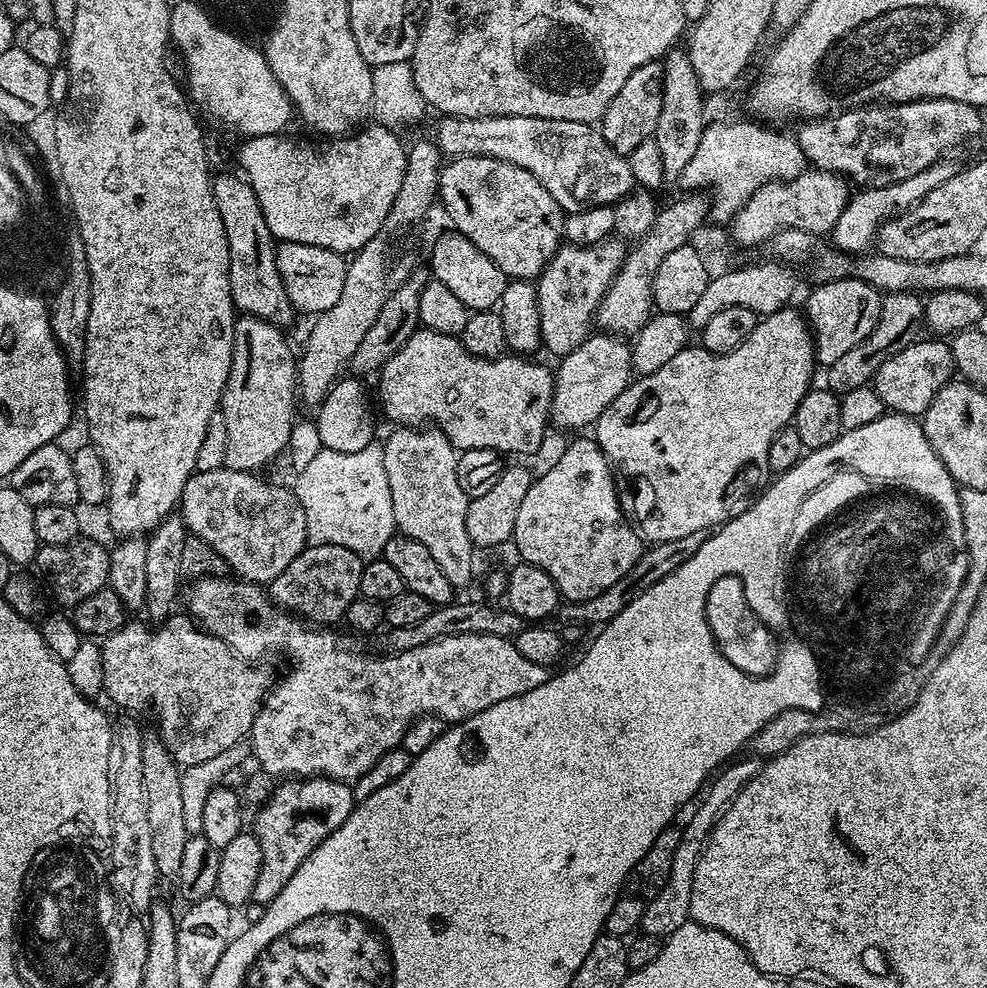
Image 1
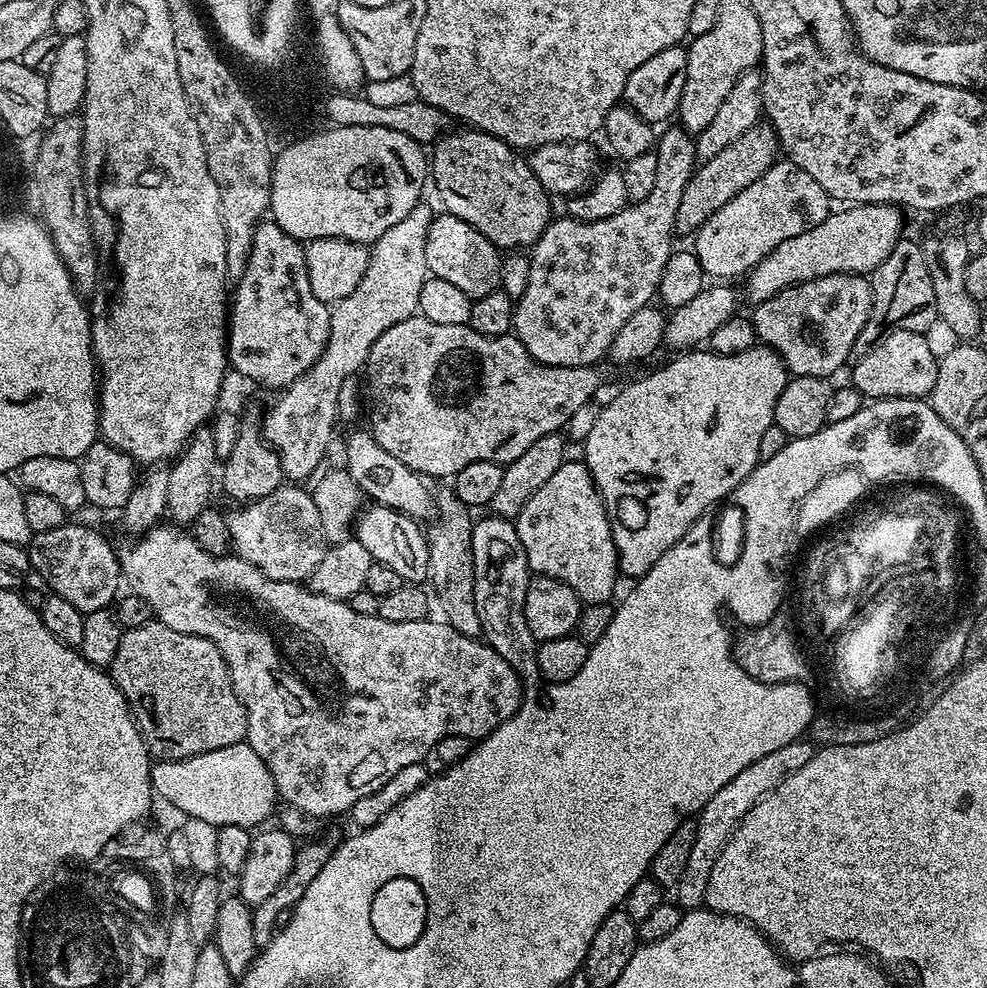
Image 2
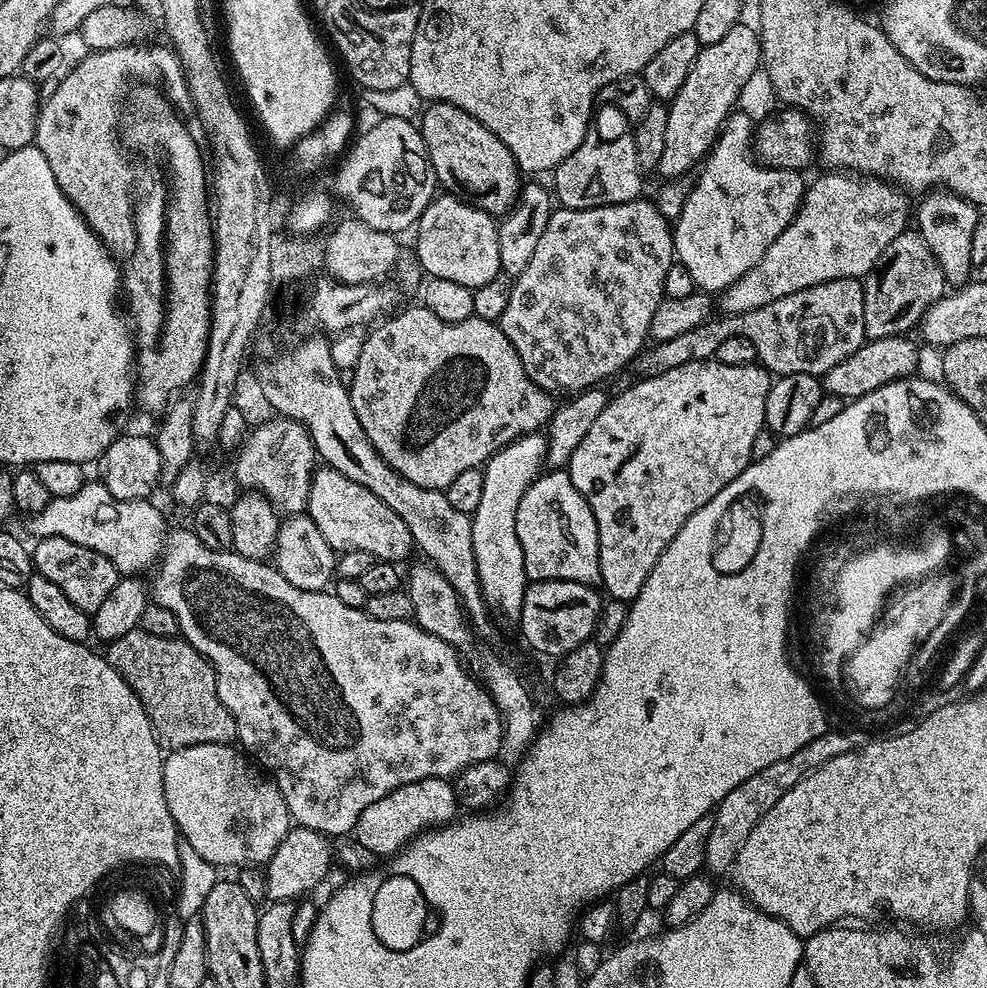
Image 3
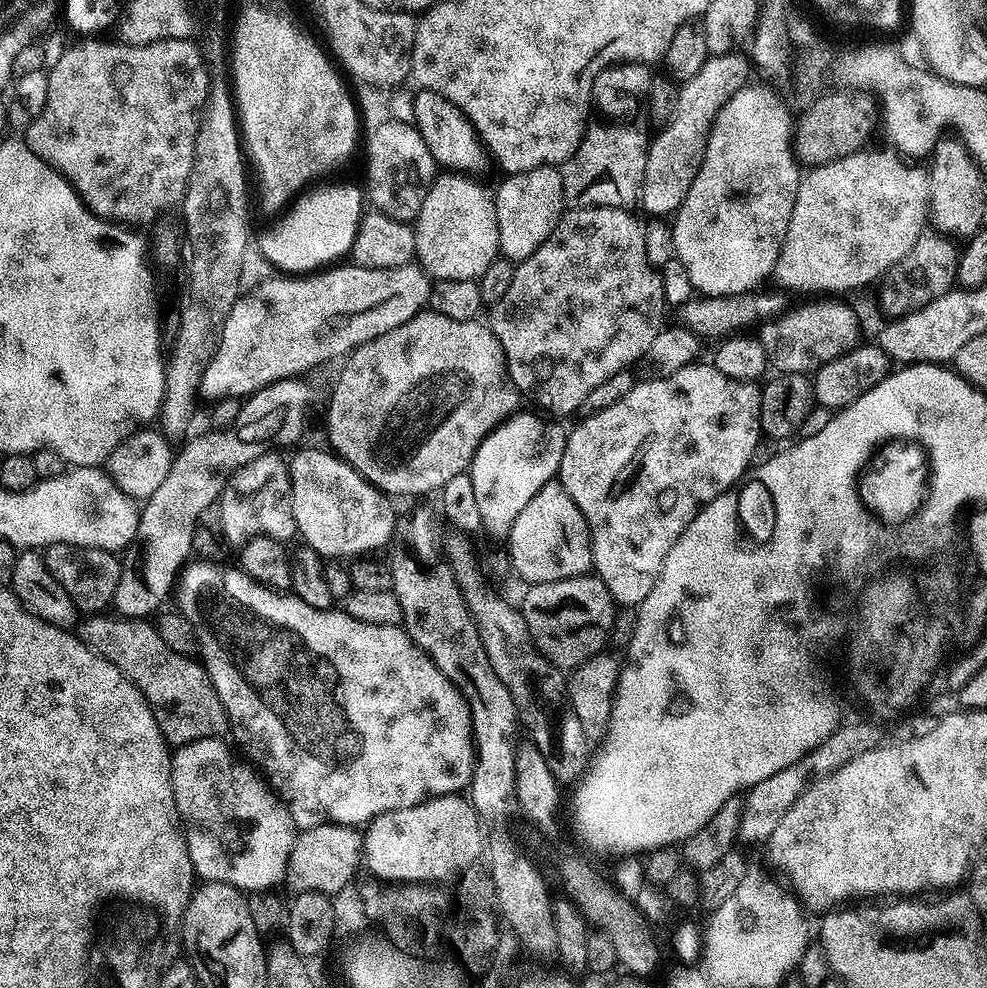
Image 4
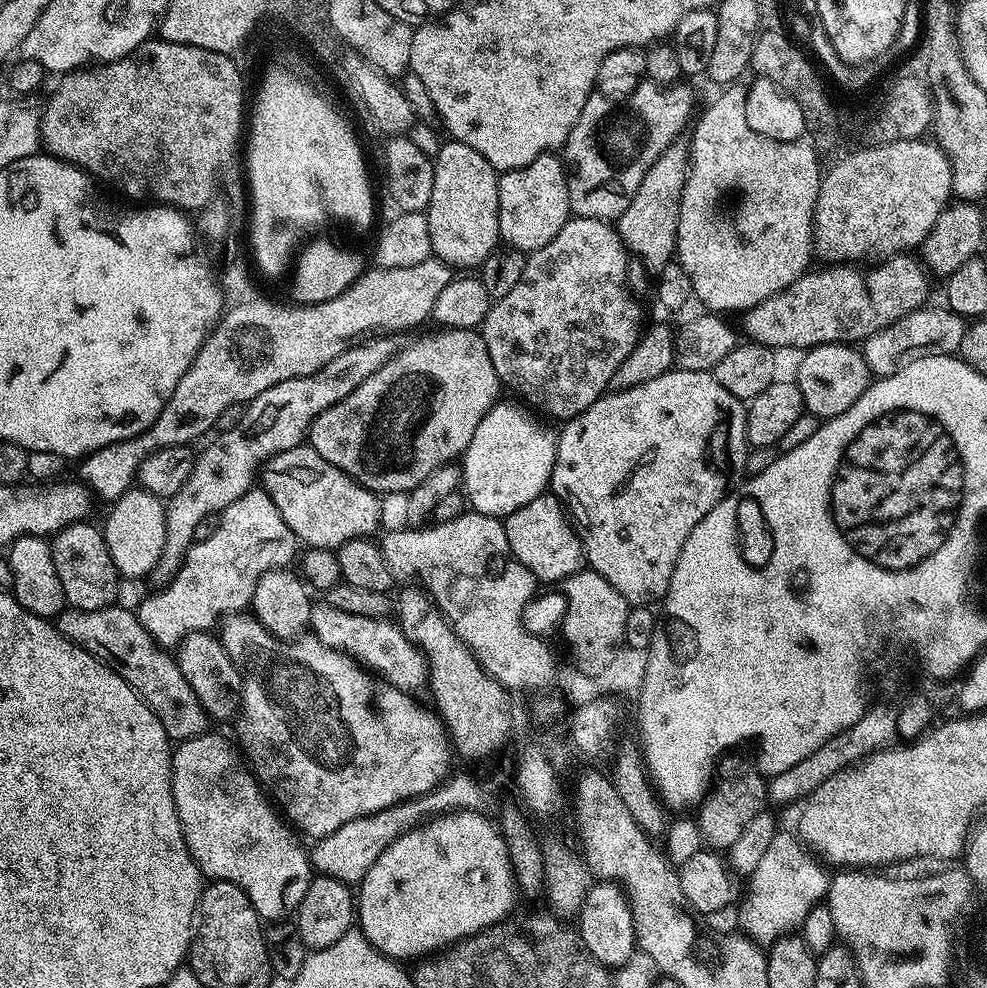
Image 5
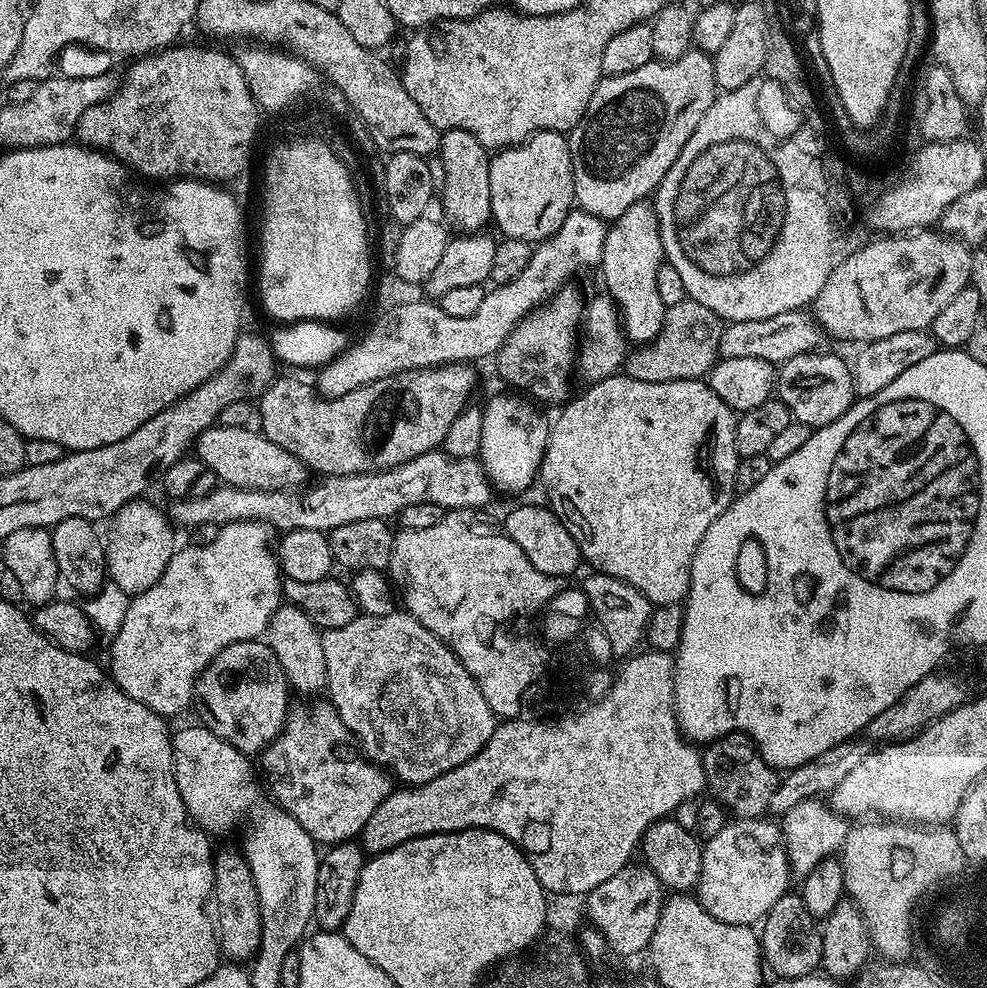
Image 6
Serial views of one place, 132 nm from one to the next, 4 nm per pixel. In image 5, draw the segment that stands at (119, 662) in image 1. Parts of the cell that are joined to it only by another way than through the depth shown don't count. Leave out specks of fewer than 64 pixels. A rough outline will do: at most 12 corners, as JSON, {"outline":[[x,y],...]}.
{"outline":[[65,607],[54,625],[113,668],[168,739],[209,731],[175,655],[128,608]]}

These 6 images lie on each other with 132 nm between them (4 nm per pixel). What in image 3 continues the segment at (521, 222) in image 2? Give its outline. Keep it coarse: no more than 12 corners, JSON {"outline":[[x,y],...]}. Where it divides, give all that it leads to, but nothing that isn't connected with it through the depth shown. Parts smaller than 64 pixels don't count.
{"outline":[[432,102],[418,127],[437,185],[500,218],[514,154],[478,118]]}

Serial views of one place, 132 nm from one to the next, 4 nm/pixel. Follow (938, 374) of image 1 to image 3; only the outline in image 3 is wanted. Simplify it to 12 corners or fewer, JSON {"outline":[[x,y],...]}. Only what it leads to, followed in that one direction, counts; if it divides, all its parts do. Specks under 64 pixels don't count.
{"outline":[[868,340],[824,373],[829,396],[851,402],[920,364],[917,341]]}

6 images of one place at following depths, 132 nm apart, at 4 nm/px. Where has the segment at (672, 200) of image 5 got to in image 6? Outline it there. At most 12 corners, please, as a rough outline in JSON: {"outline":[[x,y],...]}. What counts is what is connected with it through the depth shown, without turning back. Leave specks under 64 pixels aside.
{"outline":[[651,203],[608,224],[598,265],[624,335],[662,330],[665,263]]}

